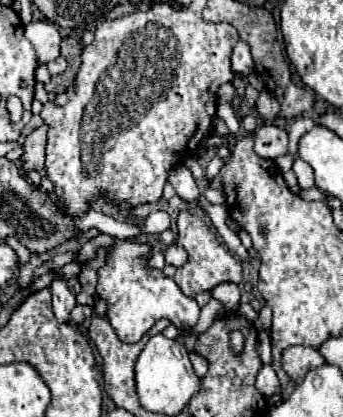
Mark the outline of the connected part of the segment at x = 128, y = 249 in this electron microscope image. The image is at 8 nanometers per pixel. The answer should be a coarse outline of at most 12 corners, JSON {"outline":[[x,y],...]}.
{"outline":[[116,239],[98,297],[124,343],[162,317],[192,331],[200,307],[158,269],[146,243]]}

